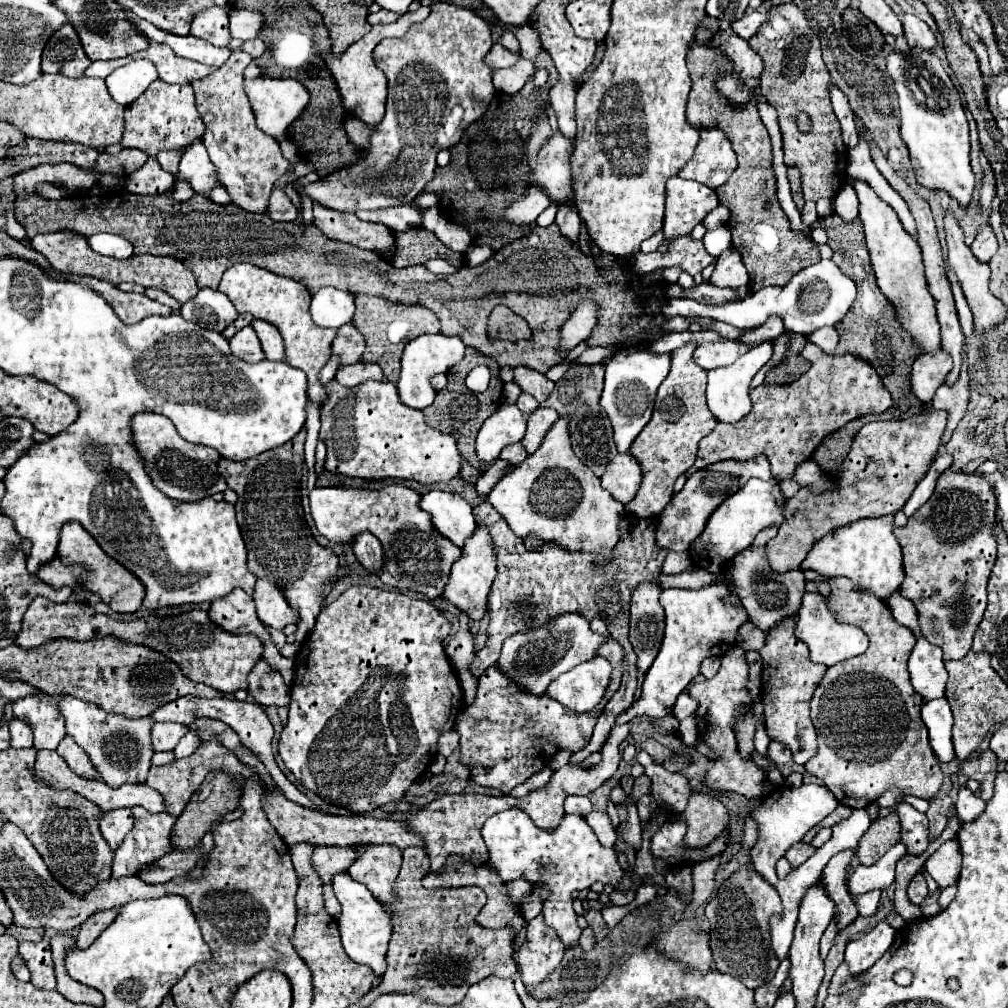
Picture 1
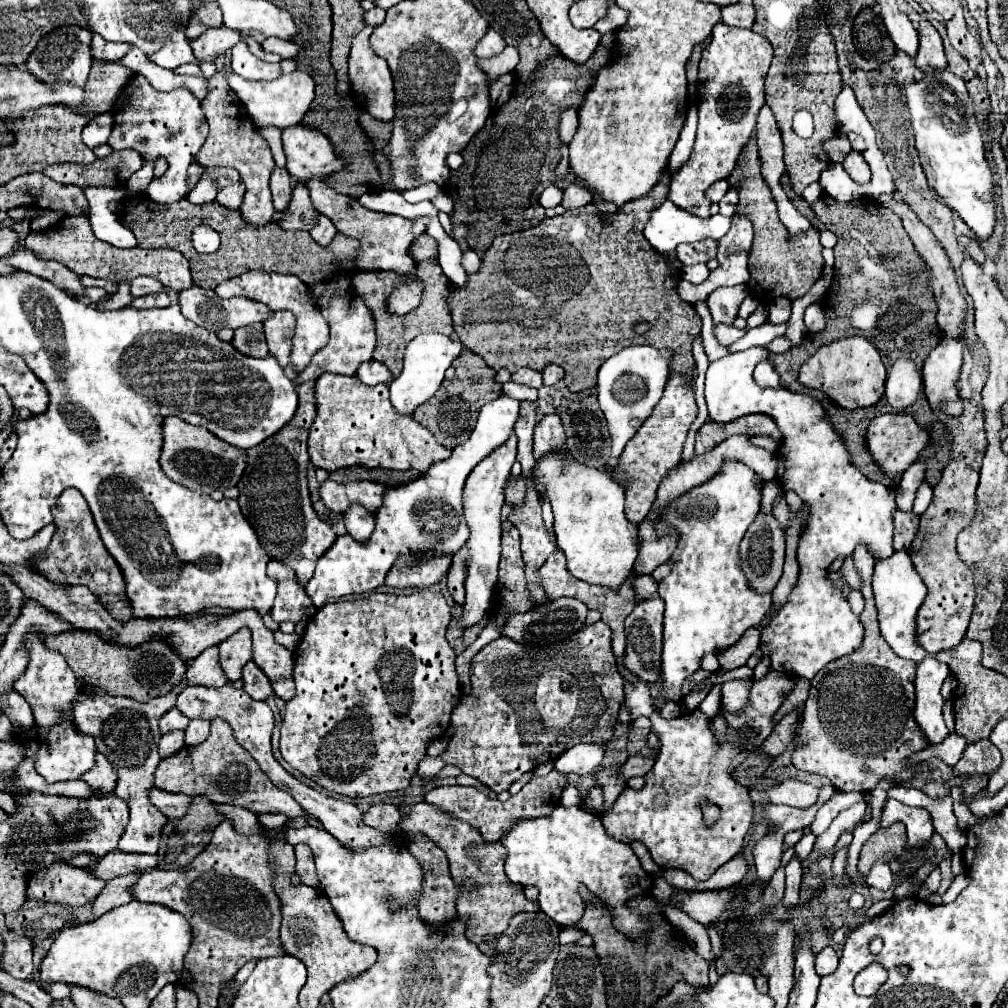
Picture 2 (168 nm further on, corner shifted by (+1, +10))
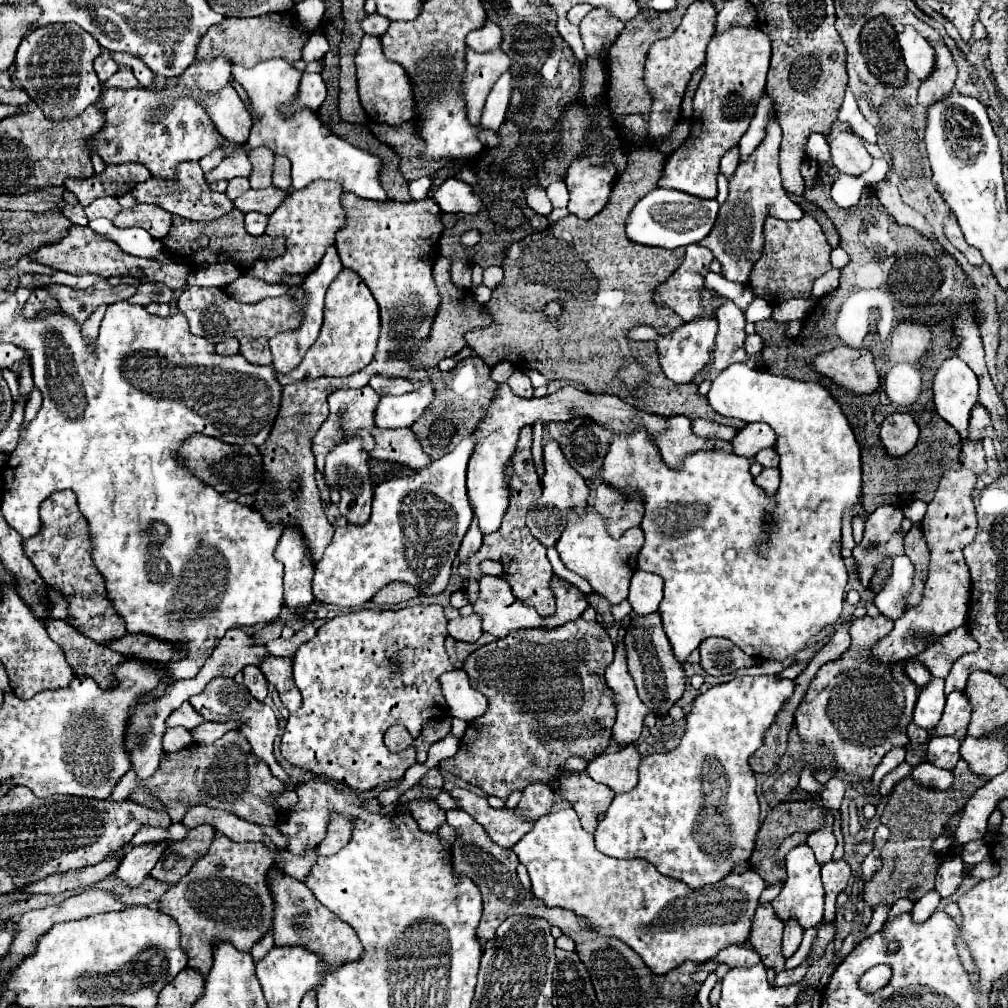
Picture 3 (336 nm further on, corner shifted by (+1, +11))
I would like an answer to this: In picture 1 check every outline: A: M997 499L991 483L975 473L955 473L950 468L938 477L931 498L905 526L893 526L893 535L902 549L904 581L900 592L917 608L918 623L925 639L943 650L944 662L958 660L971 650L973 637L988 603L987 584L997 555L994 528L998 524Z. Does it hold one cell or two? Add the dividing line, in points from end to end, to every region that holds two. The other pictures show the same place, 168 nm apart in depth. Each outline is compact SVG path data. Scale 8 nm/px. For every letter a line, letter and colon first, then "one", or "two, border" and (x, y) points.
A: one

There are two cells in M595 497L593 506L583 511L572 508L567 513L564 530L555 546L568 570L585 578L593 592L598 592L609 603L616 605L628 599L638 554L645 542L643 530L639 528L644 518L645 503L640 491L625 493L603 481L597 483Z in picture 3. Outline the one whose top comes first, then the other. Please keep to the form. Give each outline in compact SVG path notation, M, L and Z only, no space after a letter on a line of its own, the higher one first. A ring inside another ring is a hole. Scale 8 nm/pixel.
M601 481L597 483L595 497L593 508L605 517L610 536L618 539L623 532L642 523L645 503L640 491L625 493Z
M588 506L583 511L572 508L567 513L564 530L555 546L568 570L585 578L593 592L598 592L609 603L616 605L628 599L631 578L637 569L638 554L644 542L643 530L639 527L629 528L618 539L610 536L605 517L593 506Z

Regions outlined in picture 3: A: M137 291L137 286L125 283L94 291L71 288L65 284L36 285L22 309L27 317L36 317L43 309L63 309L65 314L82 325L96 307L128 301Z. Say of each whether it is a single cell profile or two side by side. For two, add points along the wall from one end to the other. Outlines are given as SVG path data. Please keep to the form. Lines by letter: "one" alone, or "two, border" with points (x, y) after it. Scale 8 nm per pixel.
A: two, border (41, 286), (55, 299), (60, 308)

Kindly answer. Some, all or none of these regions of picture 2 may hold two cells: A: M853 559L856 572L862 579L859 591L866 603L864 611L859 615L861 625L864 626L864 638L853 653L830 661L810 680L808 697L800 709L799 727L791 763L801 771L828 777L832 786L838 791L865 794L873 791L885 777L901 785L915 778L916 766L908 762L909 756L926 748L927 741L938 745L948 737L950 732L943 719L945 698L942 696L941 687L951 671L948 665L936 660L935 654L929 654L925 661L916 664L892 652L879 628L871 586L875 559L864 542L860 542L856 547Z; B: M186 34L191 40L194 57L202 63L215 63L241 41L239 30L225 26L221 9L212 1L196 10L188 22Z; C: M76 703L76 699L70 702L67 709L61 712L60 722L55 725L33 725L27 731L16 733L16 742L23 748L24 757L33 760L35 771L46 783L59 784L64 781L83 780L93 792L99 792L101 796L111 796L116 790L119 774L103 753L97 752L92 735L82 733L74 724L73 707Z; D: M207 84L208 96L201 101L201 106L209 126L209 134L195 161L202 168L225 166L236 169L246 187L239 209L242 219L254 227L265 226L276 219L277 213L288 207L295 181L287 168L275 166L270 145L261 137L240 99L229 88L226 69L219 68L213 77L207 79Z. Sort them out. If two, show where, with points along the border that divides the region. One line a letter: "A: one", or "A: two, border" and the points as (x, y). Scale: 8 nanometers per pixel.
A: two, border (917, 664), (913, 680), (914, 707), (912, 713), (913, 719), (927, 740)
B: two, border (224, 26), (208, 28), (191, 41)
C: two, border (97, 752), (94, 766), (82, 776), (83, 779)
D: two, border (275, 166), (269, 177), (268, 188), (276, 213)

